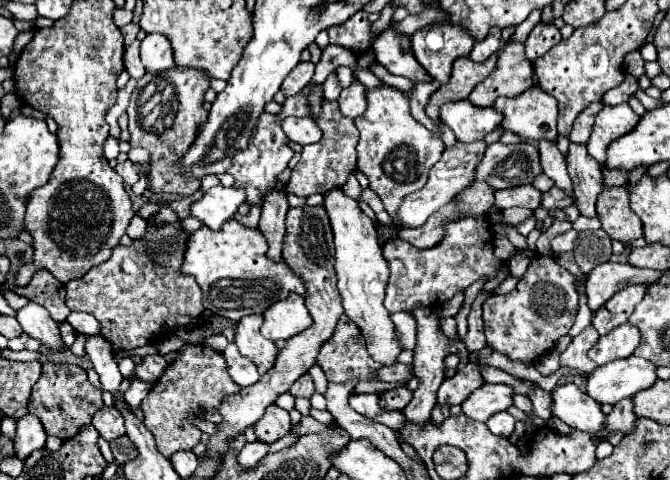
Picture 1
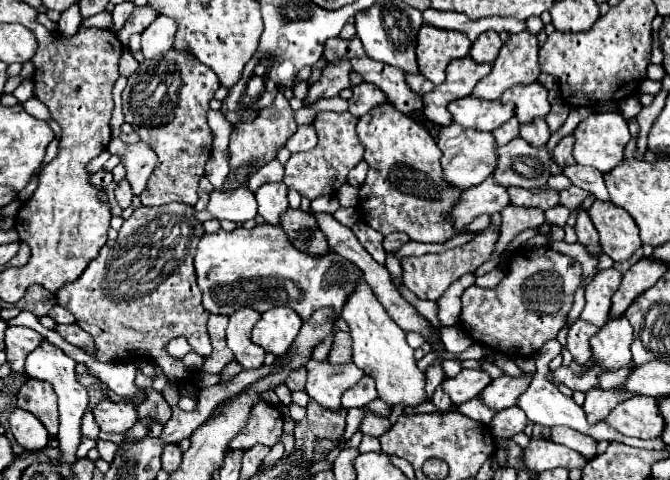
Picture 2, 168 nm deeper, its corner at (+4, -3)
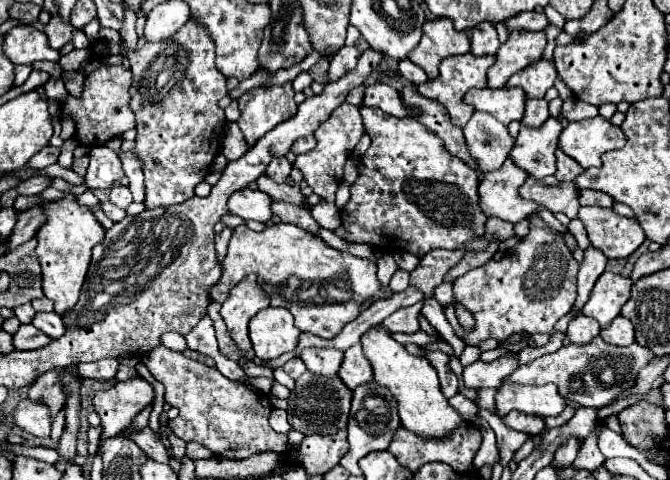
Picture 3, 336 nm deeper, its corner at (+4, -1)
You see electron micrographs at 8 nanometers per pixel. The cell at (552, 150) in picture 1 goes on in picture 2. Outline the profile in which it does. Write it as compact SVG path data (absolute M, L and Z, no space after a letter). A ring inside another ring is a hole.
M534 118L528 124L520 124L520 136L534 146L546 146L550 138L550 130L544 118Z

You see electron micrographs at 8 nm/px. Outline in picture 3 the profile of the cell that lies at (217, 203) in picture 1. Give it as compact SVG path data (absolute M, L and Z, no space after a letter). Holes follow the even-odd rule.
M242 188L234 192L228 200L228 212L234 216L240 216L244 220L258 220L258 222L268 222L272 216L270 210L270 196L266 196L260 190L252 188Z

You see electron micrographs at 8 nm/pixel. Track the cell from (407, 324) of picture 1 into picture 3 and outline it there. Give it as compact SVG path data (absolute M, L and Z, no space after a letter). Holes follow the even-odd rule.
M466 345L462 353L462 356L460 357L460 362L462 366L466 367L475 362L476 360L478 360L480 354L481 351L477 347Z

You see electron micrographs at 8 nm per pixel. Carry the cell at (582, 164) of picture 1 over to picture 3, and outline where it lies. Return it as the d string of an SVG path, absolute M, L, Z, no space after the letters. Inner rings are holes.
M588 246L584 250L584 260L582 260L580 272L578 272L578 298L576 298L574 308L580 310L584 306L584 302L590 296L590 290L592 290L594 282L606 270L606 262L608 262L608 258L602 252L598 252L598 248Z

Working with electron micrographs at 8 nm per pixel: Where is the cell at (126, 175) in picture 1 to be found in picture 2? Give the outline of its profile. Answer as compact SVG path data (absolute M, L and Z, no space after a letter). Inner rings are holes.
M122 180L122 182L116 186L114 196L116 196L116 202L118 202L118 206L120 206L122 210L128 208L128 206L132 204L132 190L130 190L130 184L128 184L126 180Z

